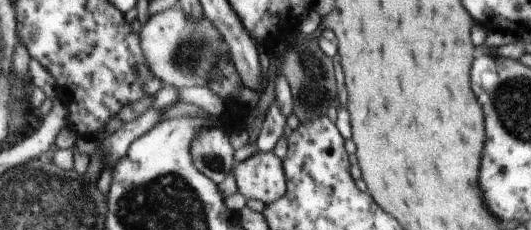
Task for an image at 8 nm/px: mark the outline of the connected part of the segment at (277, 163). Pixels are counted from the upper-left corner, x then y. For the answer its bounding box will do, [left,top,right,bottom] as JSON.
[232,152,287,205]

